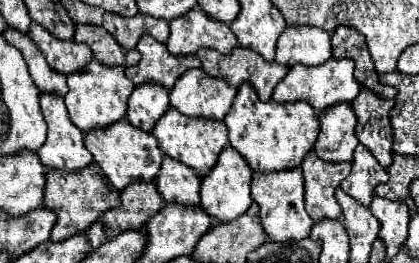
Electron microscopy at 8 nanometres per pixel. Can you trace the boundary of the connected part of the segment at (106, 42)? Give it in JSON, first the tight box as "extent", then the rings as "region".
{"extent":[74,25,140,67],"region":[[[76,25],[74,41],[86,43],[92,49],[94,59],[108,67],[132,67],[140,59],[140,53],[136,49],[122,49],[104,27]]]}

